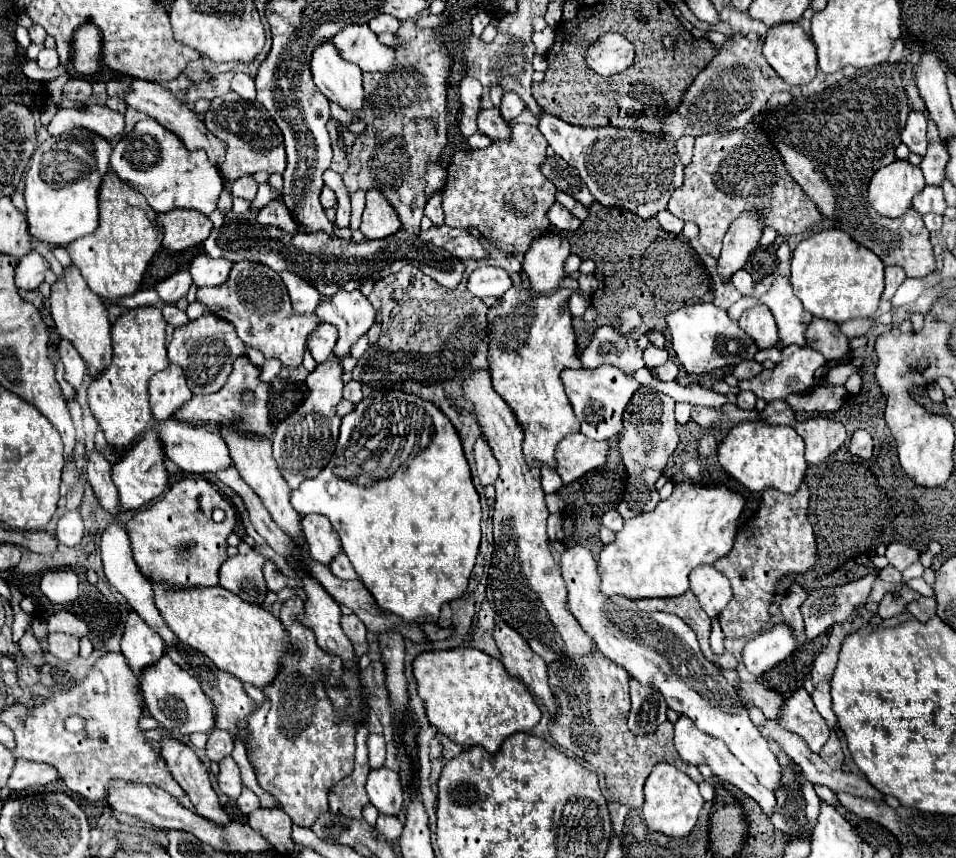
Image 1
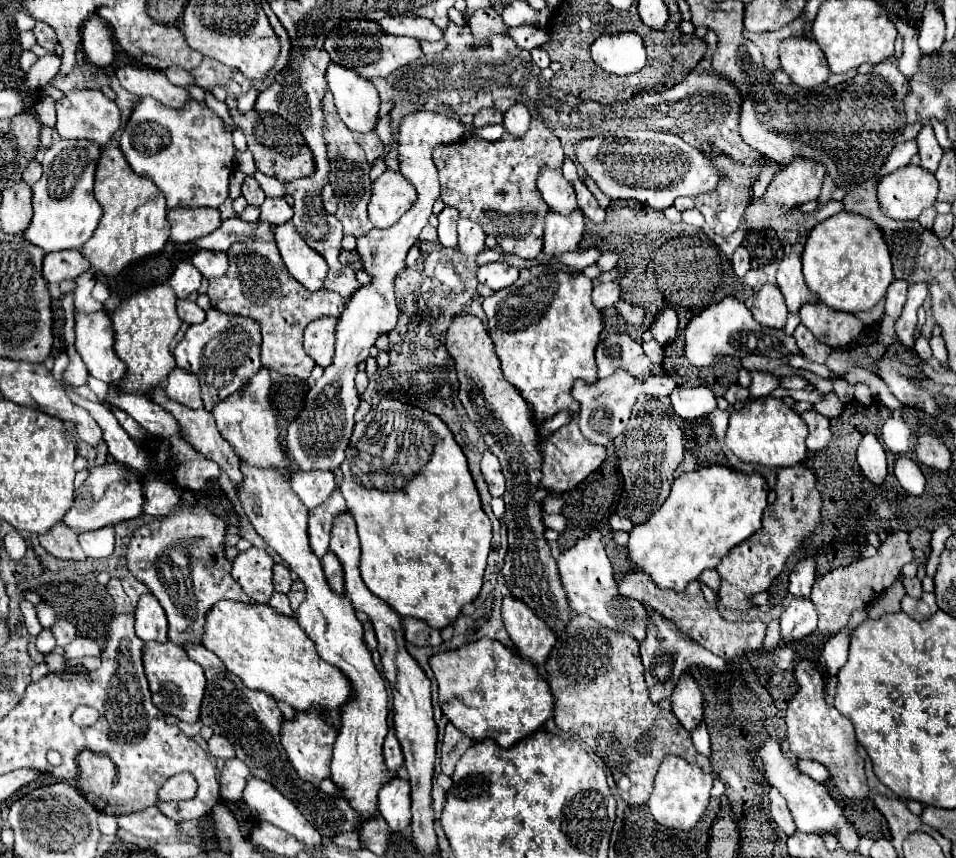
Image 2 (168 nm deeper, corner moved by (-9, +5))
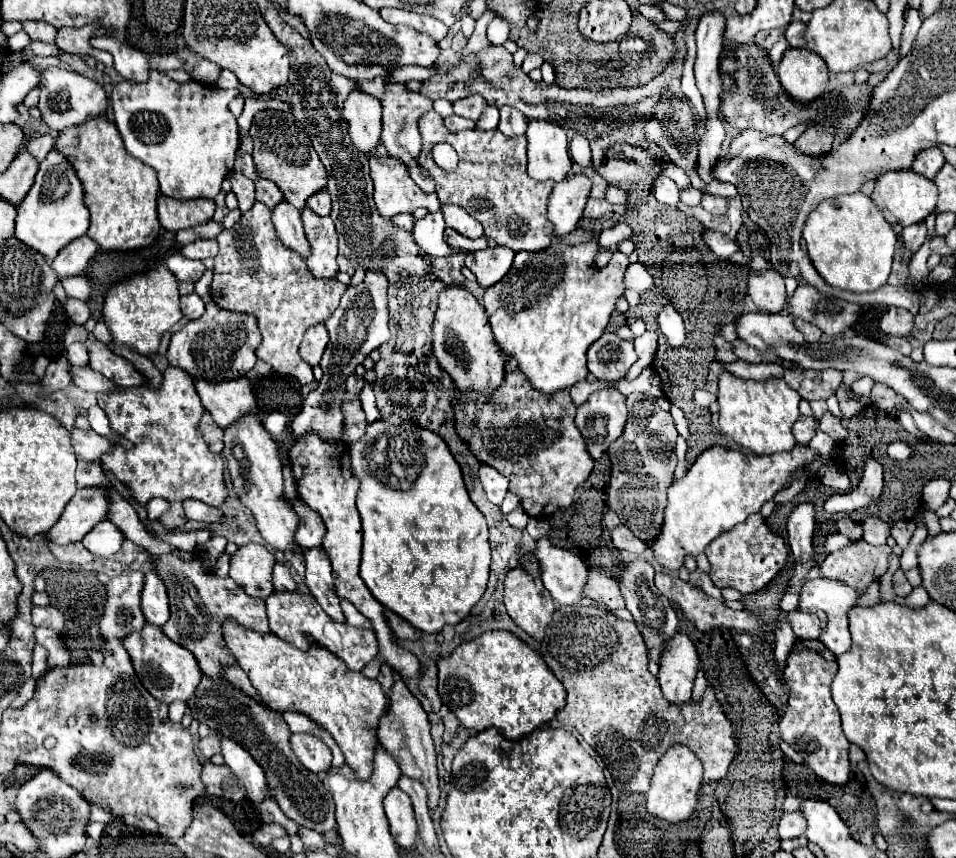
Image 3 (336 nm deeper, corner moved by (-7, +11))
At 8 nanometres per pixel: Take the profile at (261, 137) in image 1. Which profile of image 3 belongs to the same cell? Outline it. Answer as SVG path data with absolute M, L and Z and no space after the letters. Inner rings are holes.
M262 110L252 120L250 136L254 140L252 158L258 176L278 184L278 188L282 190L284 198L290 200L290 204L302 210L312 194L326 188L326 168L320 162L316 150L312 148L308 132L290 112Z

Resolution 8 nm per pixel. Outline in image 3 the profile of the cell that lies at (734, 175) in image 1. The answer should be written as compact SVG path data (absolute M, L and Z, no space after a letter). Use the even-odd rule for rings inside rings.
M704 194L704 198L702 198L702 208L706 208L710 214L724 214L726 206L728 206L726 198L716 198L710 194Z

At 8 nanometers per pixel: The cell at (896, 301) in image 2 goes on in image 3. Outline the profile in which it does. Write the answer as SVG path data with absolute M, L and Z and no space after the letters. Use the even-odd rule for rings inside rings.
M888 308L880 320L880 328L888 336L910 338L910 332L914 330L914 316L904 308Z

